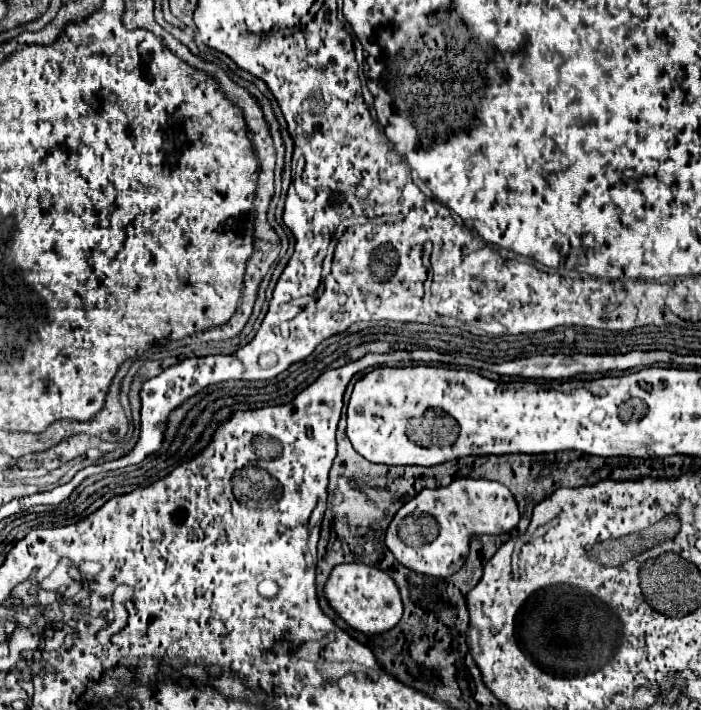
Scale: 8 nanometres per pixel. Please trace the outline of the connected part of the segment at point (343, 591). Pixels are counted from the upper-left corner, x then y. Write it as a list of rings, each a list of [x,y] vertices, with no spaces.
[[[340,564],[332,570],[324,592],[326,592],[330,606],[354,630],[360,630],[364,634],[384,632],[384,630],[392,628],[394,624],[398,624],[398,620],[402,618],[404,608],[402,608],[402,598],[400,598],[398,586],[386,572],[382,572],[378,568],[372,568],[366,564]]]

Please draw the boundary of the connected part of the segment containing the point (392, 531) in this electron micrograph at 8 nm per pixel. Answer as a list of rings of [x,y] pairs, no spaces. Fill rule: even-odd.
[[[460,478],[446,488],[422,490],[404,504],[386,532],[388,550],[410,570],[446,578],[458,572],[468,556],[468,538],[472,534],[500,534],[516,528],[520,520],[512,492],[490,480]]]

